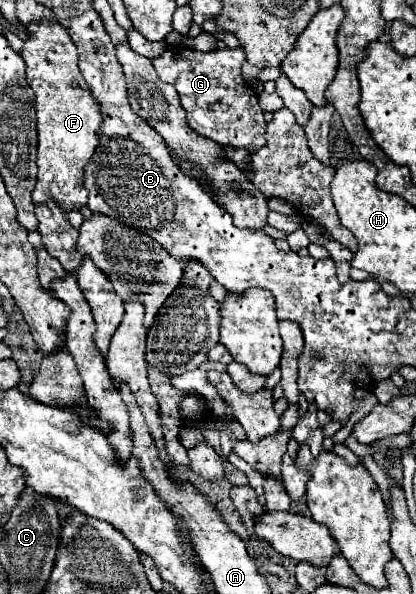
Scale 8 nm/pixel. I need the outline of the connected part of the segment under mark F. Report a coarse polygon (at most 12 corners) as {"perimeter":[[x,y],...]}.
{"perimeter":[[56,20],[20,50],[36,94],[32,202],[86,206],[102,116]]}

